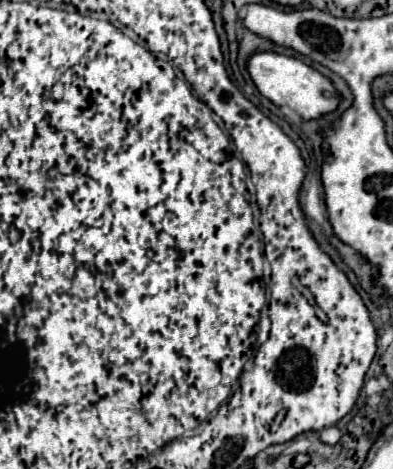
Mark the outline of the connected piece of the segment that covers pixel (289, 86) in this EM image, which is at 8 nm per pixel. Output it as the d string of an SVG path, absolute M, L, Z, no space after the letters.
M253 52L247 60L247 70L259 88L259 92L269 98L273 104L281 106L287 104L293 112L297 112L303 120L319 118L321 114L327 114L337 108L339 96L333 88L333 84L321 76L317 70L301 62L299 58L277 54L277 52Z

